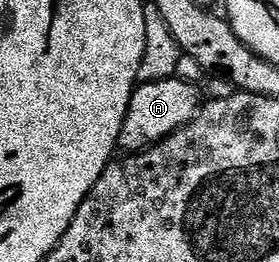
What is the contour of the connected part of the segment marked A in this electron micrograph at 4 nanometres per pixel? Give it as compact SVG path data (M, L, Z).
M180 78L155 81L150 84L138 83L133 89L133 97L127 110L127 118L123 122L120 147L126 153L142 152L157 144L160 140L166 140L175 130L179 130L185 124L189 124L197 116L197 110L203 103L203 97L197 93L193 84L188 84Z

